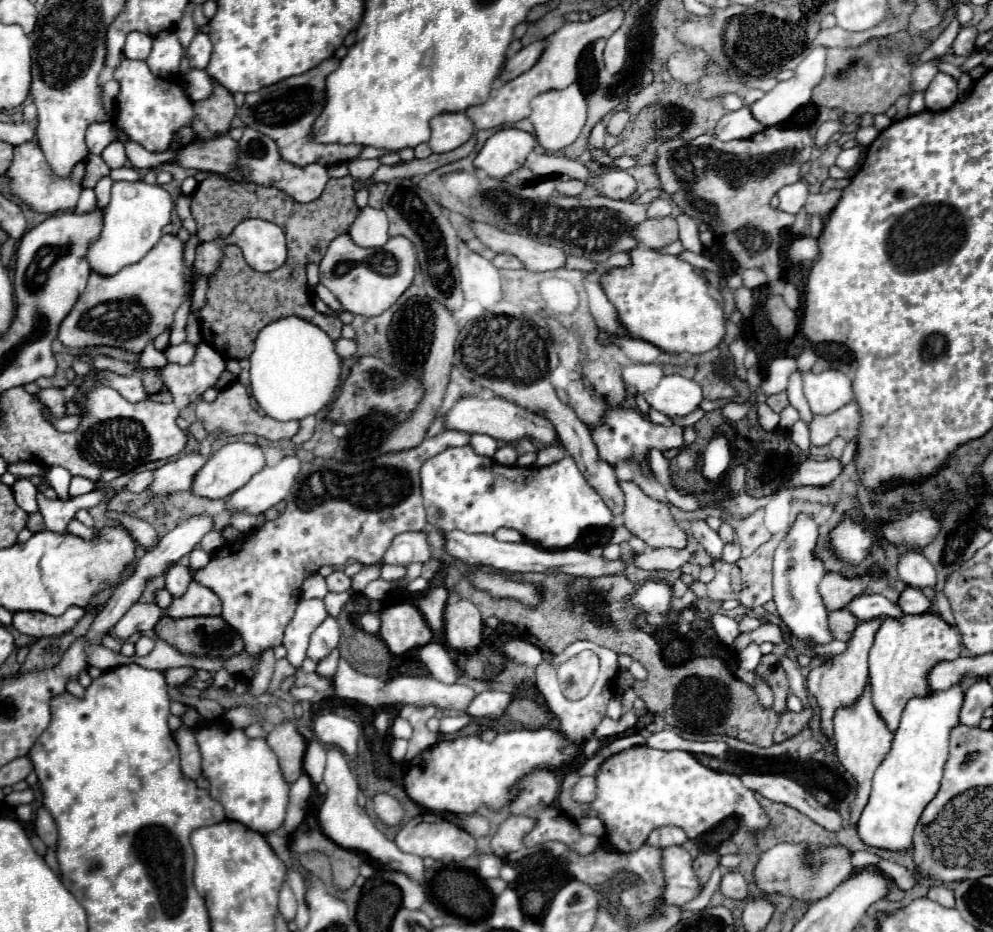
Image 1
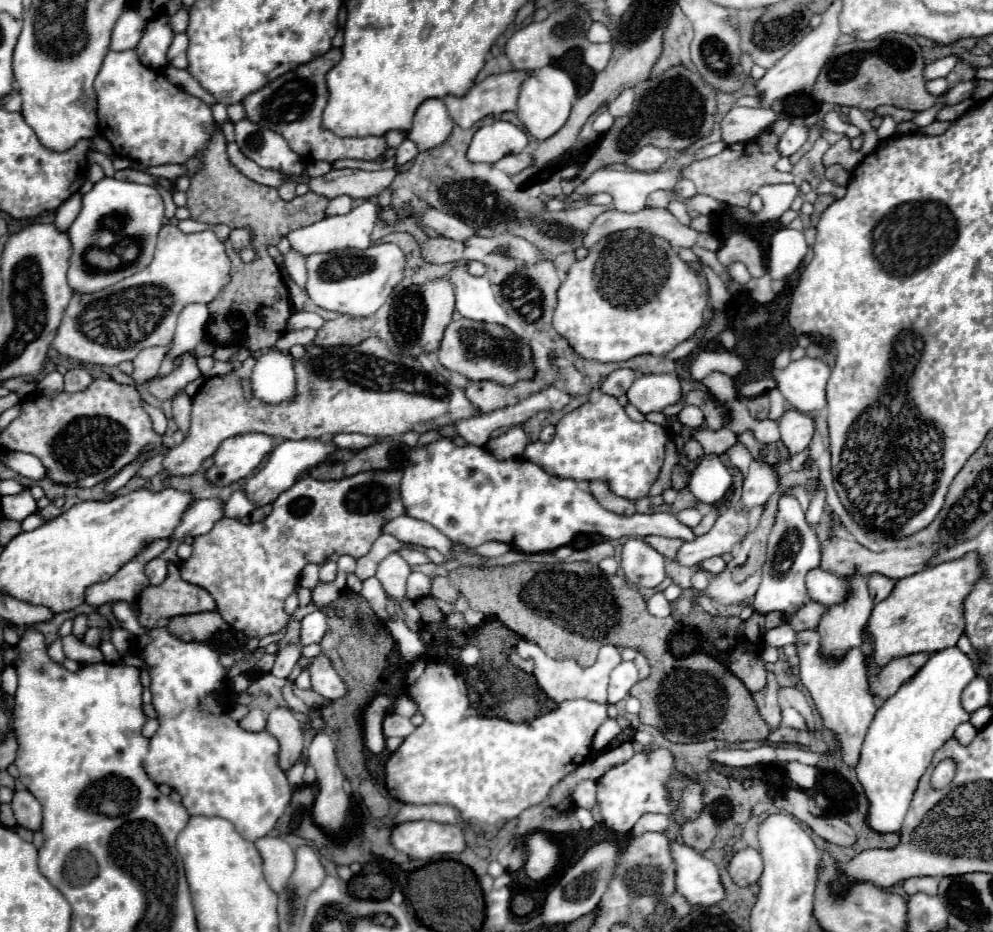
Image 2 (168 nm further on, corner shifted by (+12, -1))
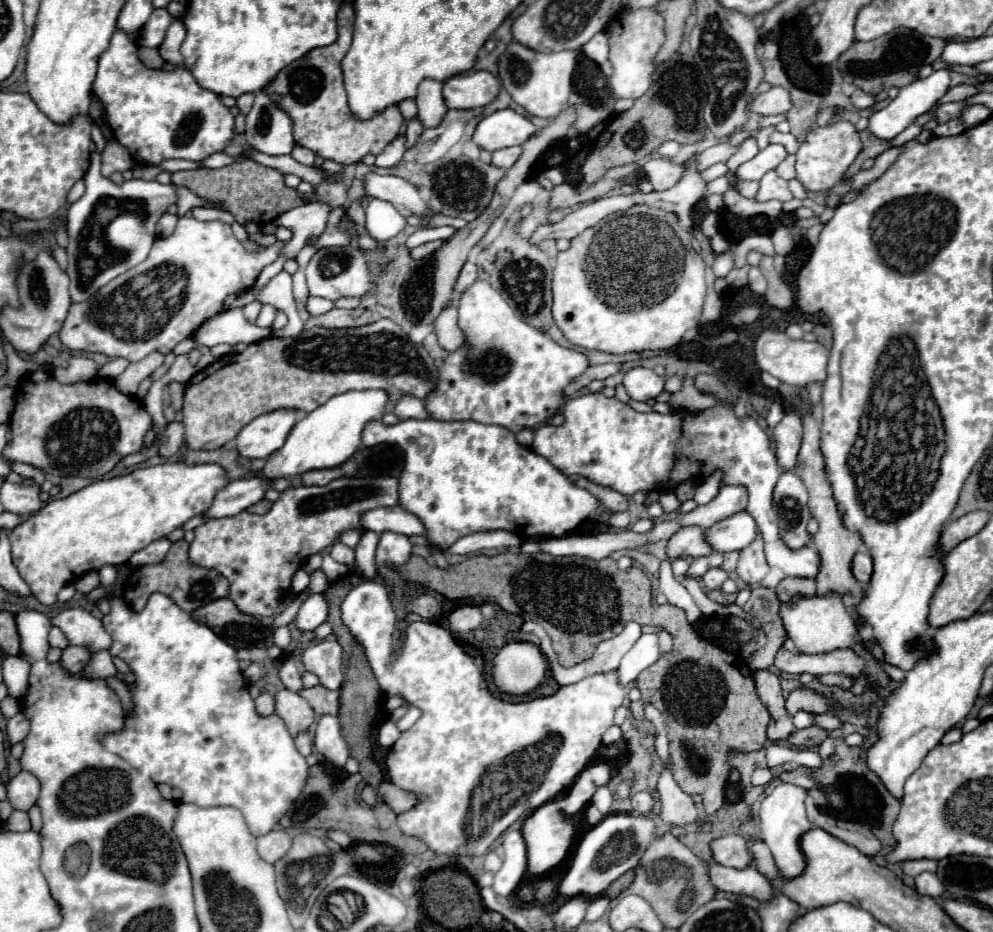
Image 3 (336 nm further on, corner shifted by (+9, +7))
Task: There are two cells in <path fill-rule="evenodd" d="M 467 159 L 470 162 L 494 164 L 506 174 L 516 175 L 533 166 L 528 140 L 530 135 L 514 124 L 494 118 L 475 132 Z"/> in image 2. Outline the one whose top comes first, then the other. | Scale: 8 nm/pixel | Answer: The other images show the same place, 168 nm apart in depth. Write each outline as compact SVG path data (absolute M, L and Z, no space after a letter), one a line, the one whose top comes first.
M494 118L475 132L470 142L467 159L470 162L496 164L509 154L528 150L530 135L514 124Z
M530 150L522 151L520 154L509 154L509 156L504 156L504 158L498 160L494 166L500 168L500 170L504 170L506 174L516 175L533 166Z

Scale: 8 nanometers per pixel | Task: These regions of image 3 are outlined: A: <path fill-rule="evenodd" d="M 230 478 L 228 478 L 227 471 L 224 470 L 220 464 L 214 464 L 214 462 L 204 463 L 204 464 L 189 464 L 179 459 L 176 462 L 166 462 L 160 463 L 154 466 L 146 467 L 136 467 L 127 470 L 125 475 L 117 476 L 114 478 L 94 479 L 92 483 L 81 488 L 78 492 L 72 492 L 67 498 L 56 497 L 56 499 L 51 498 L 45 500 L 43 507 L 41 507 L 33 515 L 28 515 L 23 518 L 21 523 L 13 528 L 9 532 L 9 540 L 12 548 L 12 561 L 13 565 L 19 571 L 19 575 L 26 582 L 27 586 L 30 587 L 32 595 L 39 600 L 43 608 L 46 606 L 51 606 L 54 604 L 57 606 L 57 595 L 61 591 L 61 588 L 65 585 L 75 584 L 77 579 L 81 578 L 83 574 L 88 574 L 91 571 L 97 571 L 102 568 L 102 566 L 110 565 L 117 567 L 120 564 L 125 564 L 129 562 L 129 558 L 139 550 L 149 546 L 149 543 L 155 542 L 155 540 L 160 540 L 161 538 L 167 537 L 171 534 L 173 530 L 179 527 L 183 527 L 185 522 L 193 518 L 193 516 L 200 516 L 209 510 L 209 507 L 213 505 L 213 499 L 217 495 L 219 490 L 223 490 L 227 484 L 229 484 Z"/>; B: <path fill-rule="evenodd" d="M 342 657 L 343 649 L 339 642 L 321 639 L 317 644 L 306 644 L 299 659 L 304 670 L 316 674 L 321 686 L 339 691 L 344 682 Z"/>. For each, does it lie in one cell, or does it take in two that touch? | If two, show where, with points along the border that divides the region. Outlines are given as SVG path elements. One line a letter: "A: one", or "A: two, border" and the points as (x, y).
A: one
B: one

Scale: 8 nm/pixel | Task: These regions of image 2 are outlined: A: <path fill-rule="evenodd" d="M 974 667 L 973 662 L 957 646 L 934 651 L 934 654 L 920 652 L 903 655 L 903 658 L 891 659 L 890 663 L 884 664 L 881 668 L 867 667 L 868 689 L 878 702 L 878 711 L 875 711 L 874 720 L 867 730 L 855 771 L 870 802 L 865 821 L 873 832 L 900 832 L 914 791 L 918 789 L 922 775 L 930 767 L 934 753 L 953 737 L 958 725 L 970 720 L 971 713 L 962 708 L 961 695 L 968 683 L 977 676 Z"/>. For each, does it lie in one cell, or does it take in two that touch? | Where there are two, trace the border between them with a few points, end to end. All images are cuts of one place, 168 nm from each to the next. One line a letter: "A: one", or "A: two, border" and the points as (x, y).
A: two, border (930, 654), (921, 668), (911, 678), (905, 681), (892, 695), (878, 702)

